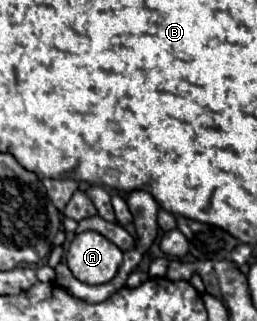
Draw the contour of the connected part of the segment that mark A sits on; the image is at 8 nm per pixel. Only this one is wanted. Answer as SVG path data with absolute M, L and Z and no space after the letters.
M82 232L68 244L66 266L84 284L106 284L122 266L122 250L98 232Z

